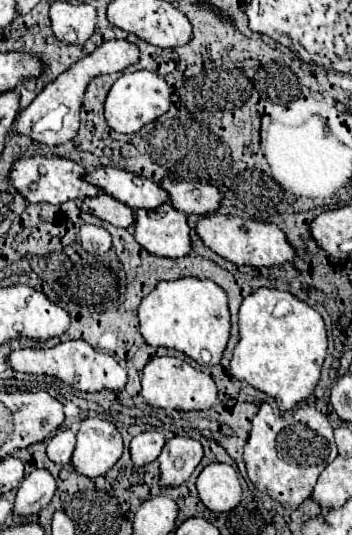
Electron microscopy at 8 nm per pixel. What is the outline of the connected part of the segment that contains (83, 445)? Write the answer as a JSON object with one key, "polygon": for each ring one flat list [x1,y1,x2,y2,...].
{"polygon":[[88,417,80,423,76,433,76,449,72,465,84,477,100,477,108,473,122,455,122,435,118,429,98,417]]}

